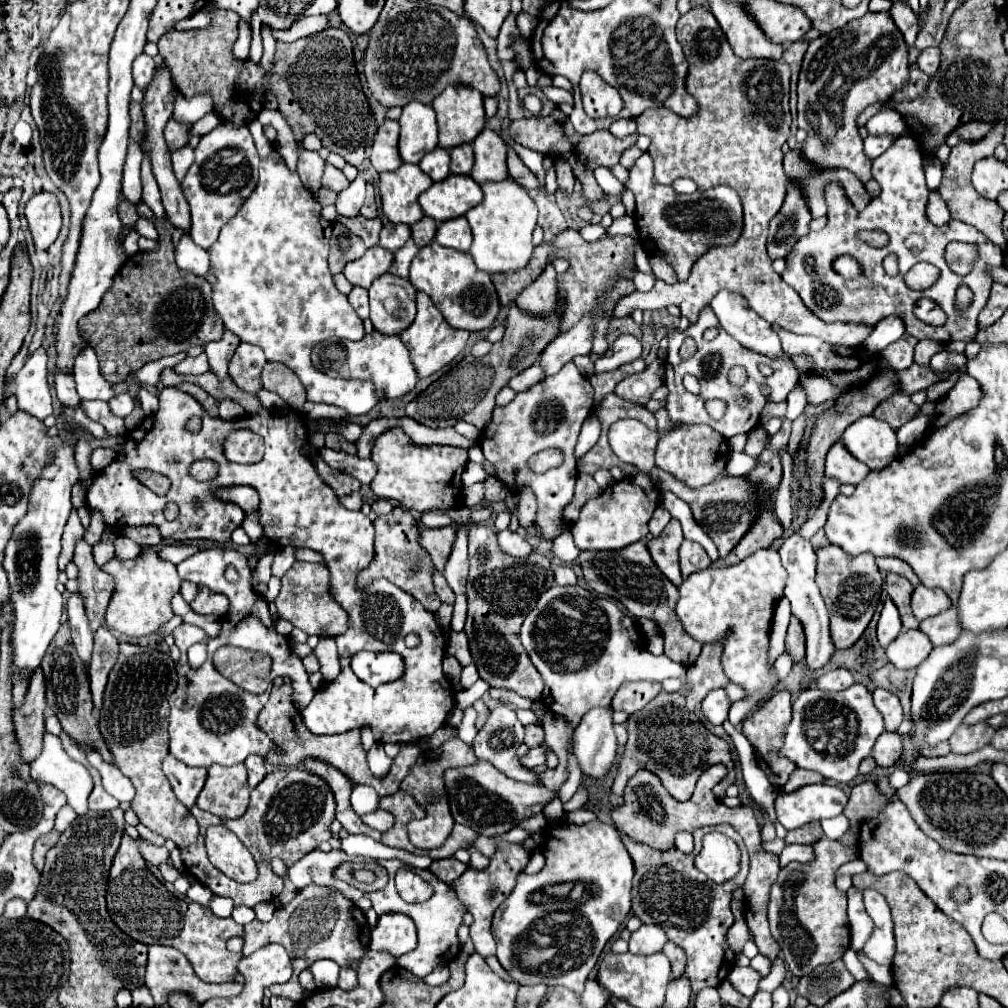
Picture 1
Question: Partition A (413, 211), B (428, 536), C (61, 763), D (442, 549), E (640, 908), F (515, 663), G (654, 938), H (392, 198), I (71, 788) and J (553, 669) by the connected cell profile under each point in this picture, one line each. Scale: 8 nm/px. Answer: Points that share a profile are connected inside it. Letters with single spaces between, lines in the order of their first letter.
A H
B D
C I
E
F
G
J

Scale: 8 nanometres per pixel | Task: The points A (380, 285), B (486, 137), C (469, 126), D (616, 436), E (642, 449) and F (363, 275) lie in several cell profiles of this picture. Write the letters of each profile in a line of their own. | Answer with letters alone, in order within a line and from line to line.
A
B
C
D E
F

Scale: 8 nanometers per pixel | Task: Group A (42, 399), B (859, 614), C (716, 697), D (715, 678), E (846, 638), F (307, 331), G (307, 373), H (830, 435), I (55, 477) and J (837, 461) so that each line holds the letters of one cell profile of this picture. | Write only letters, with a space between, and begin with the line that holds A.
A
B E
C
D
F G
H
I
J

